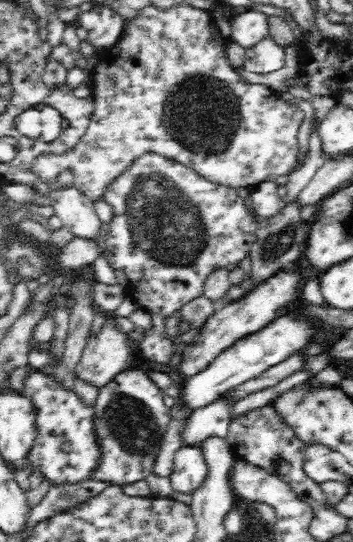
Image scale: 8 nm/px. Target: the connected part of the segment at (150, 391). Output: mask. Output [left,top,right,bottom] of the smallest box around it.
[92,368,171,486]

